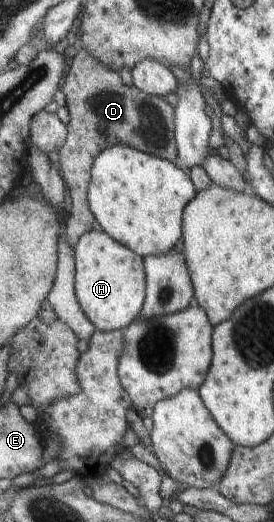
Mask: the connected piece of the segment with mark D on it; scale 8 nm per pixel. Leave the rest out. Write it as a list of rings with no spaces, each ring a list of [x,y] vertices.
[[[81,49],[73,57],[70,73],[65,77],[65,85],[62,89],[66,94],[67,107],[72,114],[71,122],[68,124],[69,136],[68,143],[60,150],[62,174],[66,178],[66,183],[70,188],[70,204],[72,210],[67,217],[67,238],[71,248],[75,250],[77,243],[88,232],[99,230],[99,224],[95,222],[91,205],[88,203],[88,184],[92,180],[92,168],[97,156],[106,148],[113,148],[117,144],[129,145],[129,148],[136,148],[139,152],[158,156],[176,164],[182,168],[181,159],[177,154],[177,145],[174,135],[174,108],[166,100],[154,96],[145,95],[145,92],[137,90],[135,85],[127,86],[119,76],[118,72],[113,72],[107,68],[101,61],[98,61],[93,53]]]

